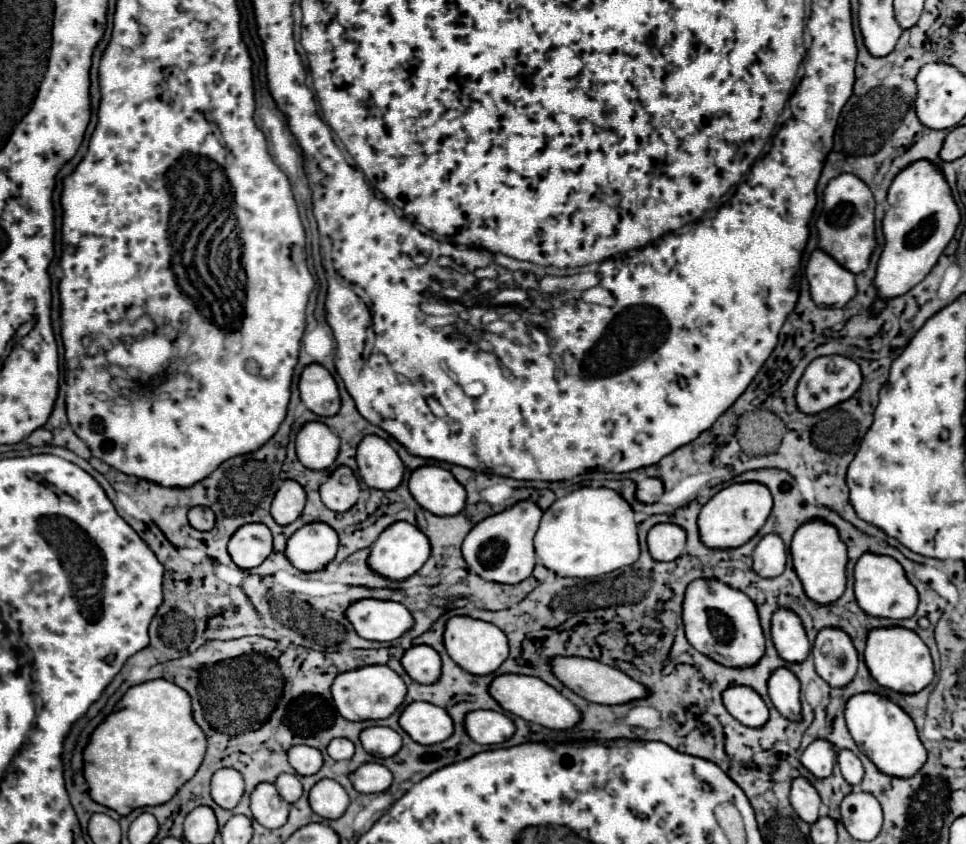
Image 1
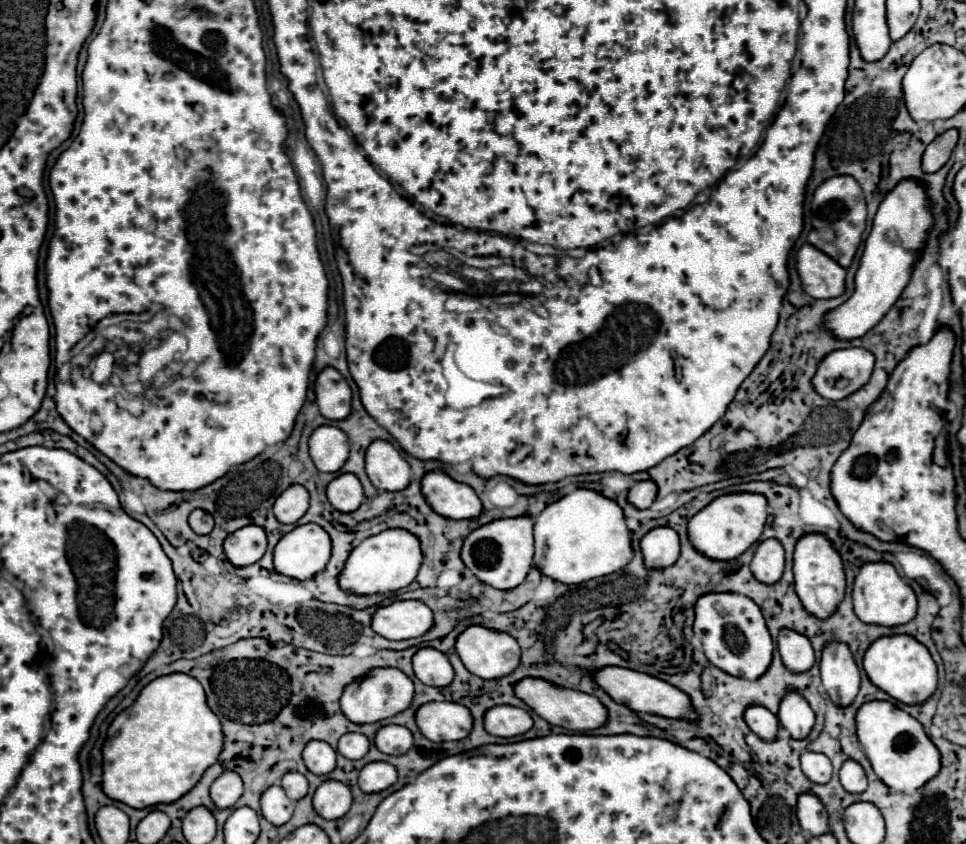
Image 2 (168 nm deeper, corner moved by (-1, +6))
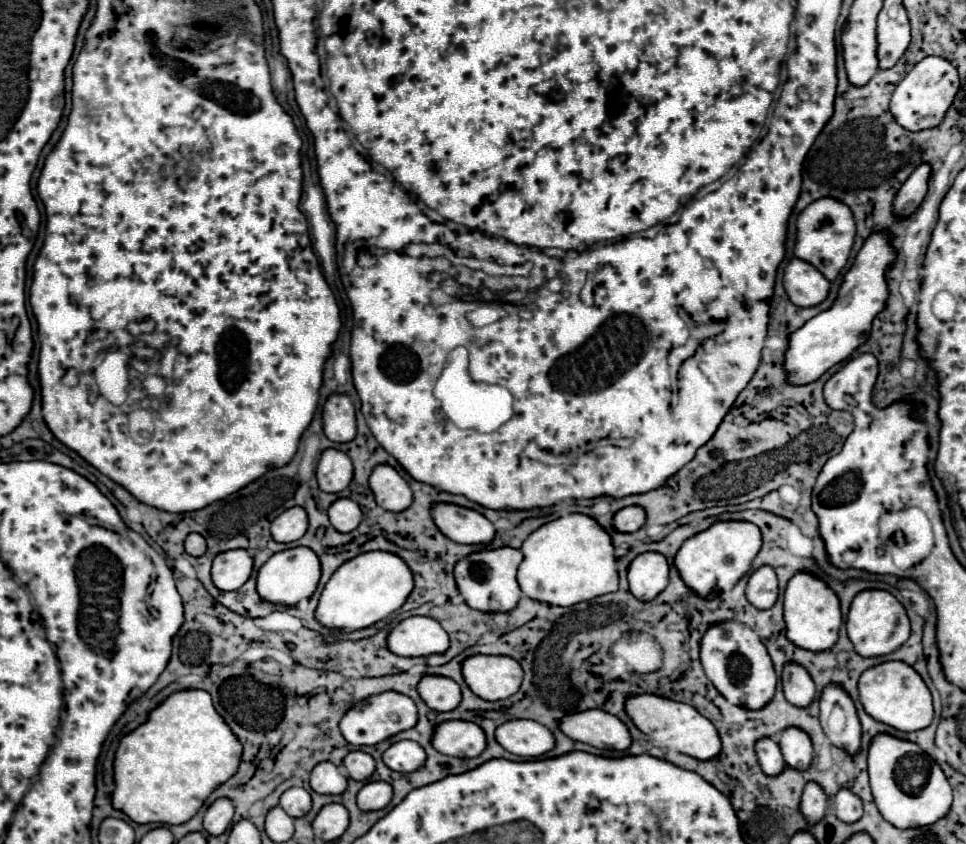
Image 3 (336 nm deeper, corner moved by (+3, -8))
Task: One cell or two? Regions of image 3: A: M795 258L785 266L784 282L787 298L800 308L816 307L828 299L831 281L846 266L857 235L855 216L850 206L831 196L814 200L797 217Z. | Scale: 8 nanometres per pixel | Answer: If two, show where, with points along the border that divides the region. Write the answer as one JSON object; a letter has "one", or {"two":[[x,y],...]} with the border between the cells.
{"A":{"two":[[795,257],[807,261],[830,281]]}}

